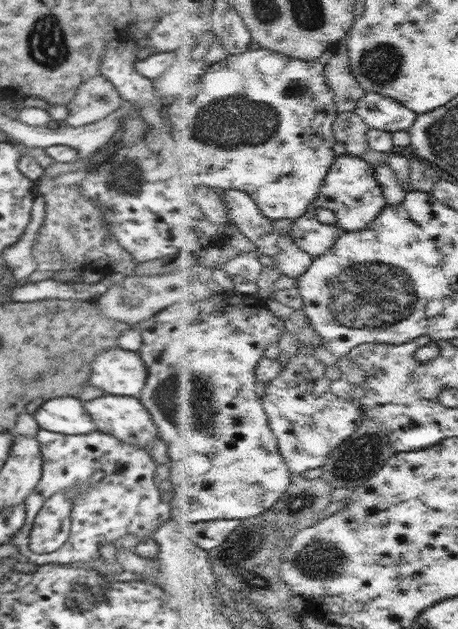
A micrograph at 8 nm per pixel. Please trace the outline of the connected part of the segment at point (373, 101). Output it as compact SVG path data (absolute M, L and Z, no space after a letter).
M367 92L360 100L357 112L372 128L392 133L414 128L419 116L419 113L397 102L397 99L375 92Z

